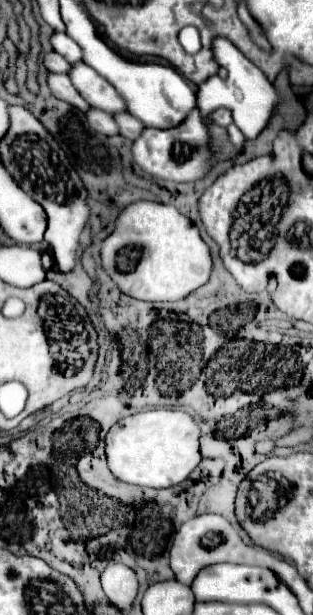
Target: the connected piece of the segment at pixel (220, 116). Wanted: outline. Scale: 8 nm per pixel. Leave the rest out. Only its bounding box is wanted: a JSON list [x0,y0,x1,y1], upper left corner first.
[209,108,233,128]

